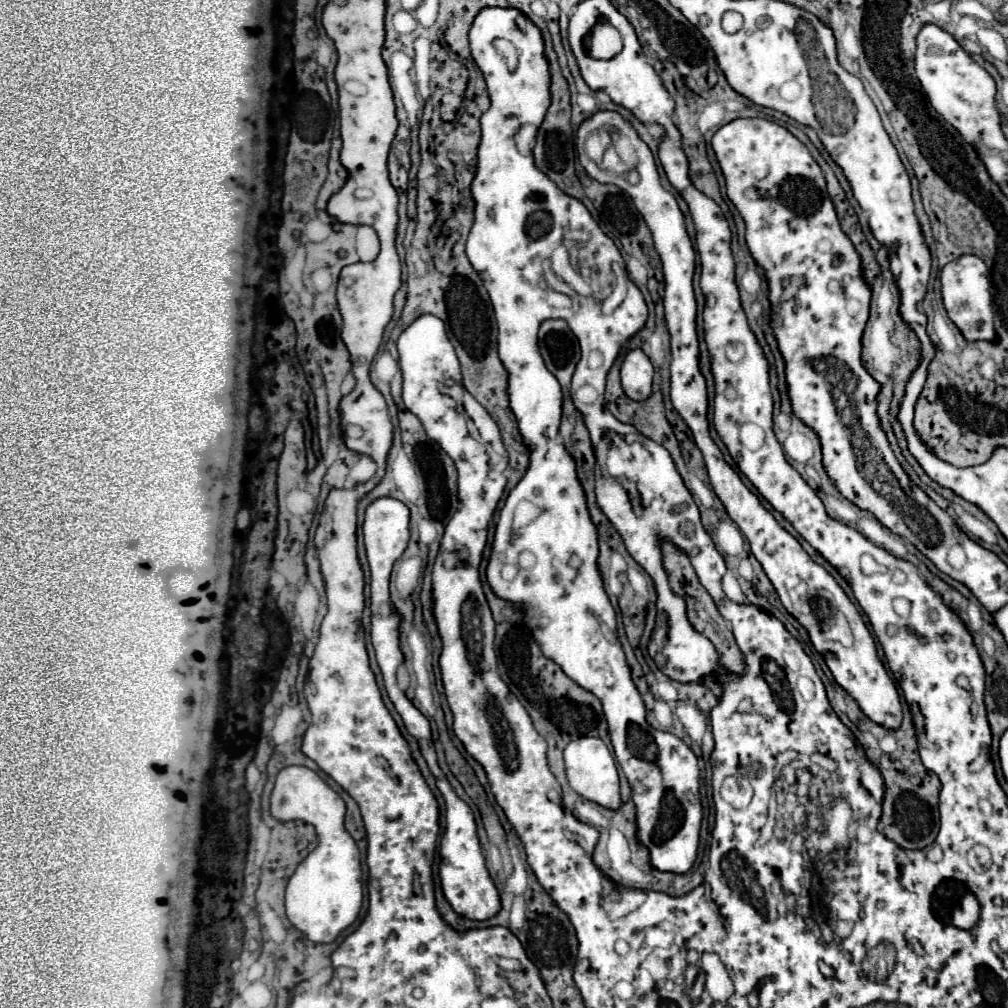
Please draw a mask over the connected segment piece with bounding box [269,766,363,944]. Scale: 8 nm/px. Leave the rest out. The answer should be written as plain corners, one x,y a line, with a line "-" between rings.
287,766
277,774
269,812
279,822
303,820
315,826
319,846
297,866
295,874
289,878
285,908
289,922
311,942
335,942
339,934
357,920
363,904
360,852
355,840
349,838
343,828
345,802
313,770
305,766

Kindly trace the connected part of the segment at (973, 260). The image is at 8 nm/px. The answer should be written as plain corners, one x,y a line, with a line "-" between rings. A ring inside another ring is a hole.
961,256
953,262
949,262
941,270
941,294
943,294
943,304
945,310
951,318
951,322
961,330
963,338
967,342
977,340
993,340
994,330
994,309
993,300
990,293
991,281
990,272
986,264
977,256
-
973,326
981,326
979,333
973,334

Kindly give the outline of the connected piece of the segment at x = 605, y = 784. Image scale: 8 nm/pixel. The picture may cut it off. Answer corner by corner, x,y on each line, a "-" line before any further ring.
583,736
583,738
571,740
567,744
563,756
565,756
567,780
579,796
583,796
585,800
597,802
605,808
619,808
621,798
619,798
619,776
617,776
615,760
613,760
609,748
605,746
605,742
601,738

